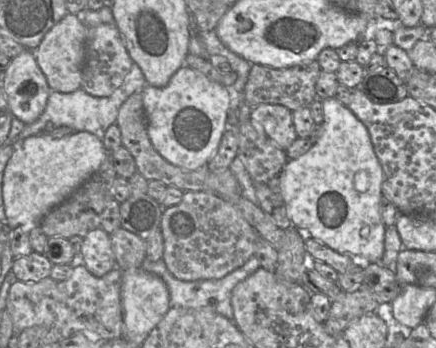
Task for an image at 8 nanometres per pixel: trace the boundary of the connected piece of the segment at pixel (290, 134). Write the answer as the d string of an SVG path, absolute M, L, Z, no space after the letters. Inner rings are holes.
M260 104L253 107L251 119L277 146L285 151L298 137L292 111L282 105Z

